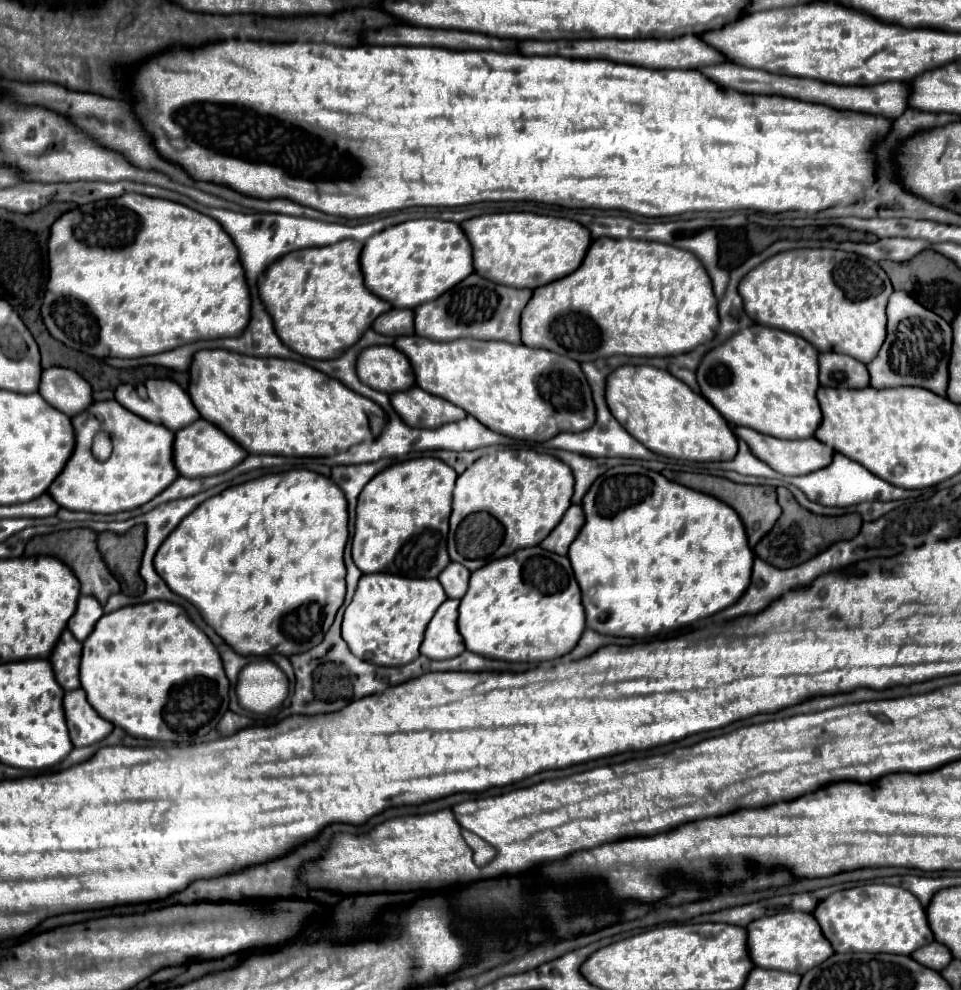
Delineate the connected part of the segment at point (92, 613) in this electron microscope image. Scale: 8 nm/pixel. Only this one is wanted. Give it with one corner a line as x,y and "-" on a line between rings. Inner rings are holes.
81,596
79,598
79,606
77,606
77,612
71,616
67,628
71,630
71,634
77,640
83,642
93,632
97,620
101,616
103,616
103,608
101,608
99,600
95,596

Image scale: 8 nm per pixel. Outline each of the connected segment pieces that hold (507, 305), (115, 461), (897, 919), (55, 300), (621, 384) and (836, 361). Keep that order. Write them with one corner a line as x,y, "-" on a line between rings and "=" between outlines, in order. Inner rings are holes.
477,274
467,276
455,288
439,296
439,300
421,304
415,308
415,328
417,334
429,340
457,340
457,338
477,338
477,340
505,340
511,344
521,344
519,318
533,290
517,290
509,286
495,284
=
117,400
91,404
85,414
73,418
73,424
75,452
65,464
65,470
55,478
55,484
49,488
51,496
55,492
55,502
59,506
93,514
127,512
147,504
179,478
171,456
175,434
167,428
161,428
159,424
151,424
135,416
-
99,432
107,432
113,442
113,454
105,462
99,462
91,452
93,438
=
865,884
841,890
815,908
815,918
835,952
899,952
911,954
931,944
933,932
917,896
889,884
=
127,194
119,196
113,200
101,200
101,202
91,202
85,206
79,206
75,210
65,212
53,226
51,226
51,236
49,236
49,264
51,264
51,276
47,282
47,292
43,298
41,314
43,322
49,328
51,336
61,340
65,346
75,348
79,352
87,352
91,356
105,356
105,358
143,358
167,350
175,350
179,346
185,346
189,342
197,340
211,340
211,338
227,338
227,336
241,336
243,328
247,328
249,316
251,316
251,296
249,296
249,286
245,280
245,270
239,260
237,246
233,244
231,236
221,228
219,222
213,218
171,202
163,198
151,198
143,194
=
619,366
607,378
607,404
611,406
613,416
619,424
651,452
691,462
715,462
715,460
733,460
737,454
737,436
731,432
727,420
715,412
715,408
697,392
693,392
685,382
671,376
667,370
653,366
=
819,354
819,382
827,388
867,388
867,366
845,354

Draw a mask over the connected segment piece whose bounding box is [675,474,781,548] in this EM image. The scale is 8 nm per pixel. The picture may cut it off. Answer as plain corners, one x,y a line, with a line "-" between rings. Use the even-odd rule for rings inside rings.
681,474
675,478
679,484
689,486
693,490
699,490
703,494
711,494
719,500
723,500
725,504
729,504
739,518
745,524
747,530
747,540
751,544
751,548
773,528
775,520
781,514
781,508
777,504
777,496
775,496
775,488
773,486
745,486
745,484
735,484
727,478
719,478
719,476
707,476
707,474

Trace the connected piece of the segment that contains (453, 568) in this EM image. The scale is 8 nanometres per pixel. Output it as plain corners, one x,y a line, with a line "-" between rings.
451,562
441,574
439,574
439,582
447,594
447,598
463,598
467,592
467,582
469,582
471,572
467,568
463,568
461,564

